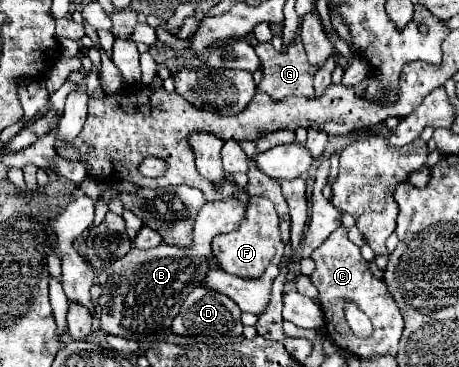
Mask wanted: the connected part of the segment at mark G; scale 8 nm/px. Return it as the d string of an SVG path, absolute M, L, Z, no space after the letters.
M300 39L292 41L282 51L274 51L274 47L270 43L260 43L256 47L256 55L262 61L262 73L264 73L264 79L258 85L258 91L270 95L276 101L284 101L290 95L306 97L306 99L314 99L316 97L314 95L314 73L316 73L318 67L308 61L306 51L304 51L304 43Z

